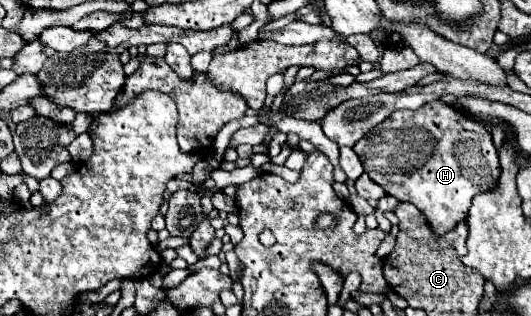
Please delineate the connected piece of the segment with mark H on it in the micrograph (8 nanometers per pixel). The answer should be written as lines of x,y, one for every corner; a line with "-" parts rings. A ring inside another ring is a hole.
443,101
425,103
417,111
393,111
383,123
379,123
365,137
361,137
353,149
359,155
365,173
377,185
381,185
387,195
393,195
397,201
403,203
413,203
425,215
431,231
437,237
453,231
461,221
465,221
471,199
479,193
493,191
501,175
497,149
493,147
487,125
463,115
463,111

